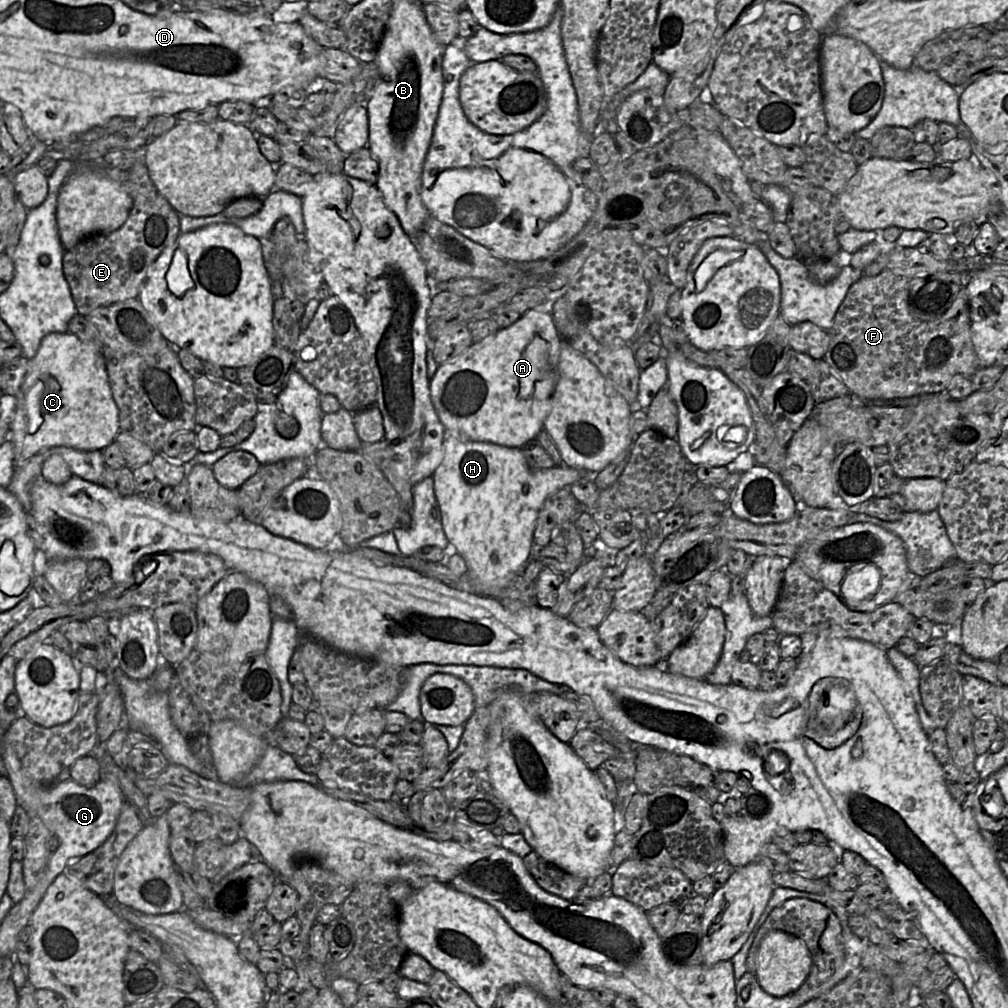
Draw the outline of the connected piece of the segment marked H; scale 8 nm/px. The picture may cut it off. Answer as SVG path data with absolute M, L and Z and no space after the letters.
M445 431L445 438L443 441L443 459L432 475L434 482L434 493L441 514L441 521L444 533L448 541L456 546L457 553L461 554L466 562L467 574L465 576L465 579L469 583L469 586L467 586L467 590L471 590L474 593L480 595L493 596L493 592L500 591L517 573L523 574L524 565L529 561L529 555L533 544L533 534L535 530L536 520L546 498L552 493L564 487L570 487L571 484L579 480L584 479L594 481L598 473L599 472L572 468L567 465L535 470L528 465L521 448L511 448L488 442L462 441L452 435L447 434Z

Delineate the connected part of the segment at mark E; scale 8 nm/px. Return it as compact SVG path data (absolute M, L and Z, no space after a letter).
M138 195L120 228L109 234L88 236L65 251L63 274L78 314L86 317L97 308L137 299L149 267L179 235L179 214L162 195L155 199Z

